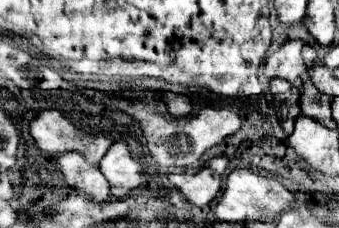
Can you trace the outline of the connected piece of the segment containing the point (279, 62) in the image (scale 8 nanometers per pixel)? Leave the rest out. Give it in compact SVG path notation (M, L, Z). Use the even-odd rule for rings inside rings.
M299 40L285 42L275 54L267 58L265 64L265 76L267 78L283 78L297 88L301 86L301 74L307 70L303 58L301 58L303 44Z

